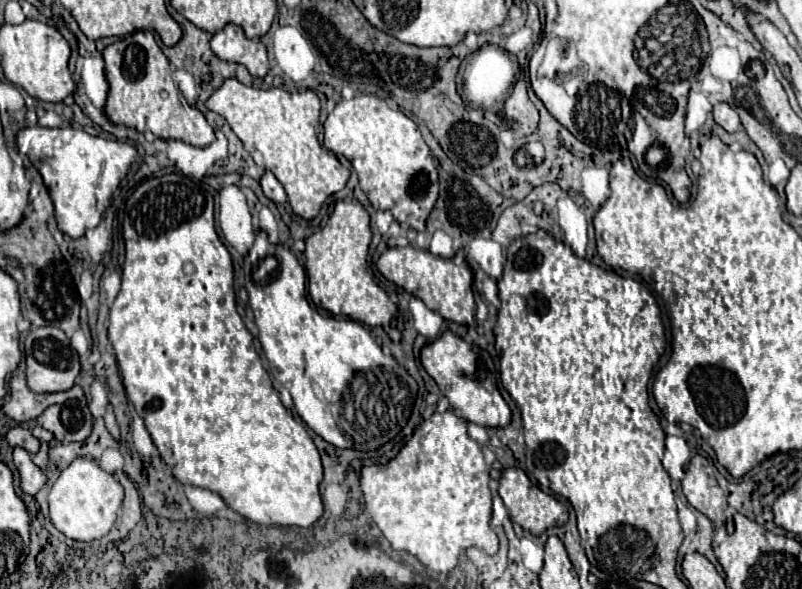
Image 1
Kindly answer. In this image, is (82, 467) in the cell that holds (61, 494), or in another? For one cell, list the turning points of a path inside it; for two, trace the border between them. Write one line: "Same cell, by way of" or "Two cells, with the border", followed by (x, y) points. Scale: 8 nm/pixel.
Same cell, by way of (63, 488)

